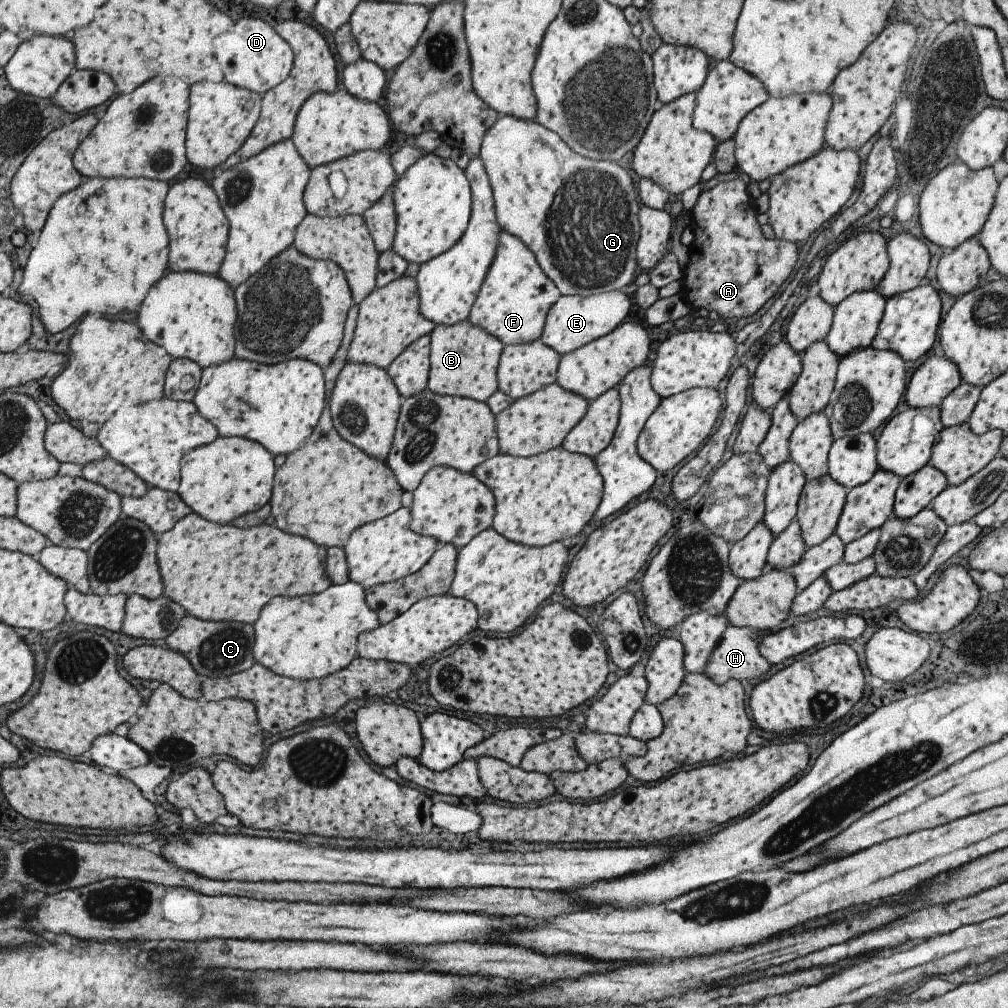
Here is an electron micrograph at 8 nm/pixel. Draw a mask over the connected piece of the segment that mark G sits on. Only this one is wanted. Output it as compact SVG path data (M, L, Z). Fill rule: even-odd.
M510 115L500 116L492 125L492 128L486 131L482 139L479 154L479 159L483 162L493 190L498 224L502 230L518 237L533 252L546 276L550 277L554 284L556 284L562 295L588 296L608 291L622 290L626 284L630 284L635 280L634 274L636 274L636 247L639 241L641 226L638 216L640 204L638 204L638 194L634 190L634 182L632 182L632 177L630 177L631 174L614 161L608 159L590 160L590 158L584 158L584 156L578 156L576 152L574 154L572 152L573 150L560 138L559 134L556 134L556 132L549 128L543 127L539 122L535 120L522 120ZM602 194L608 194L606 204L604 204L604 220L594 220L594 214L598 214L602 218Z

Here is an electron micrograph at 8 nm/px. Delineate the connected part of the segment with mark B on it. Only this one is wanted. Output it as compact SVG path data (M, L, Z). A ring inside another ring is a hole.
M468 319L454 325L436 325L431 336L431 369L427 388L437 395L452 395L454 397L468 397L477 401L486 402L489 396L499 390L497 381L497 367L499 358L504 348L501 340L486 332L483 328L472 324Z

